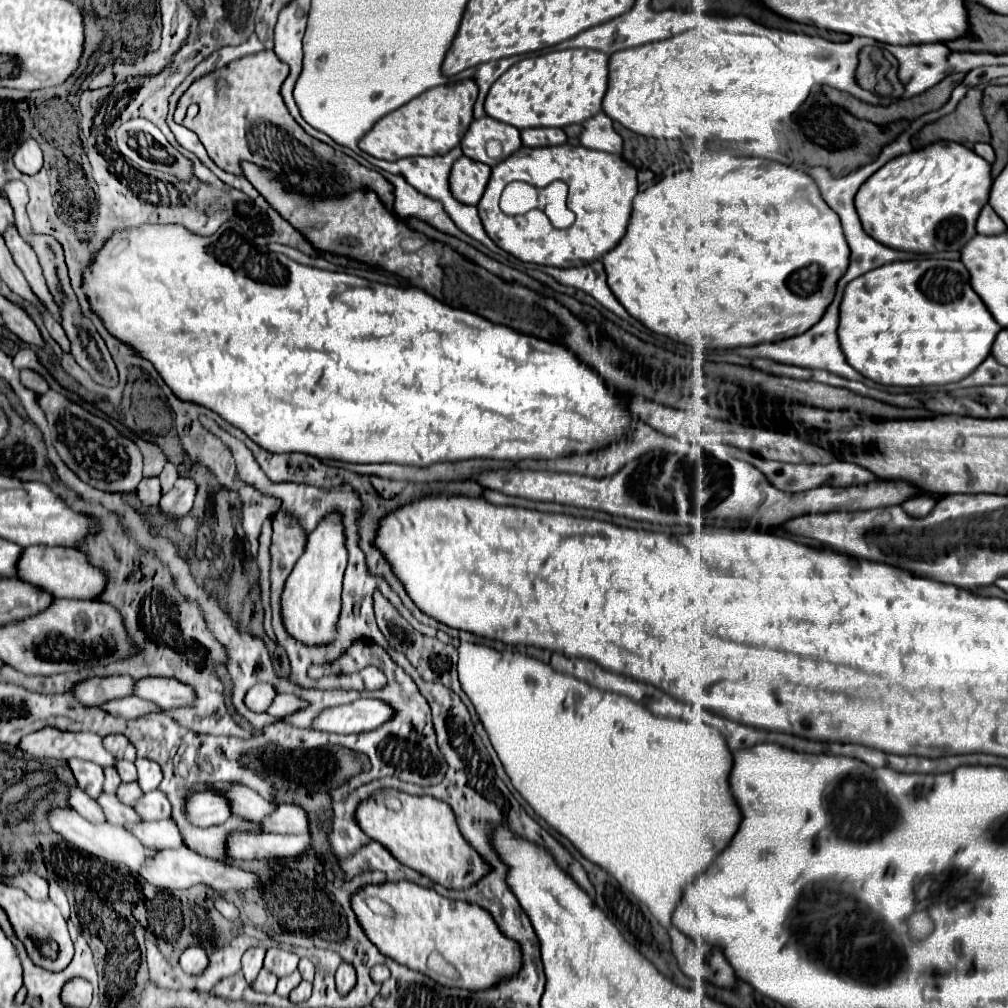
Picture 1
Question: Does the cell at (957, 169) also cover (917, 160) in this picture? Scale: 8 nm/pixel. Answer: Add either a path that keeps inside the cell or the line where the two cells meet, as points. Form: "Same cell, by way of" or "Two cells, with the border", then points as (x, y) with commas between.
Same cell, by way of (946, 164), (932, 154)

